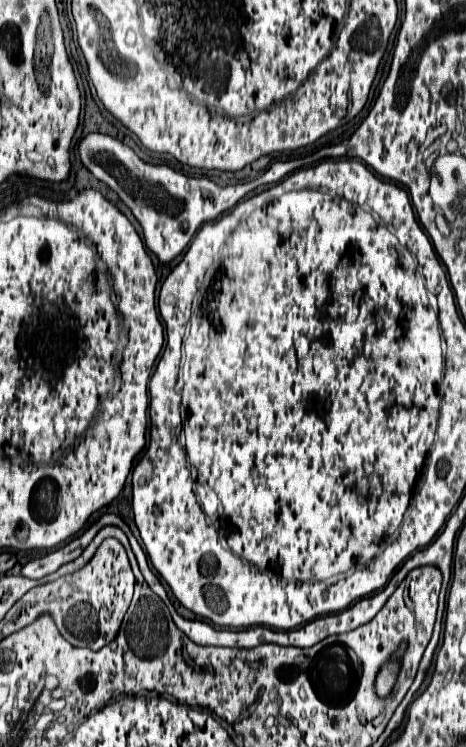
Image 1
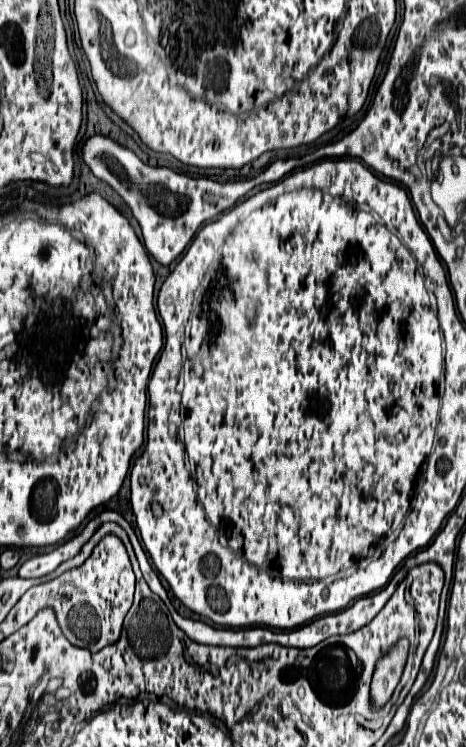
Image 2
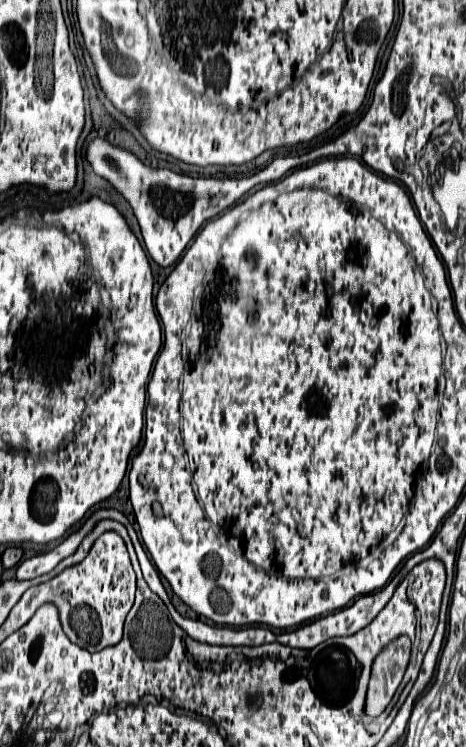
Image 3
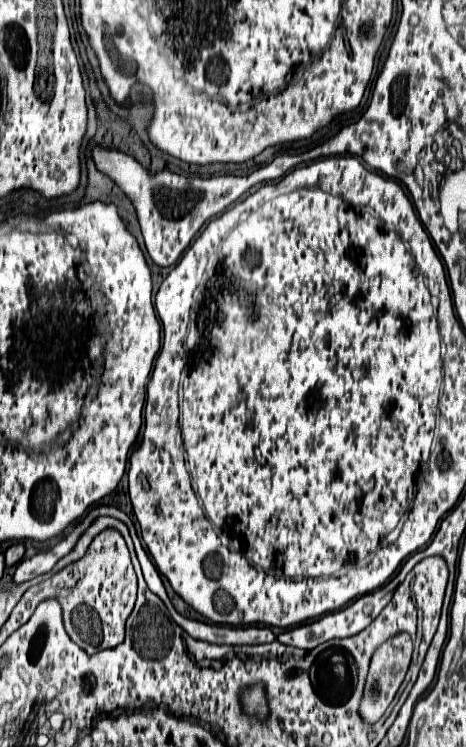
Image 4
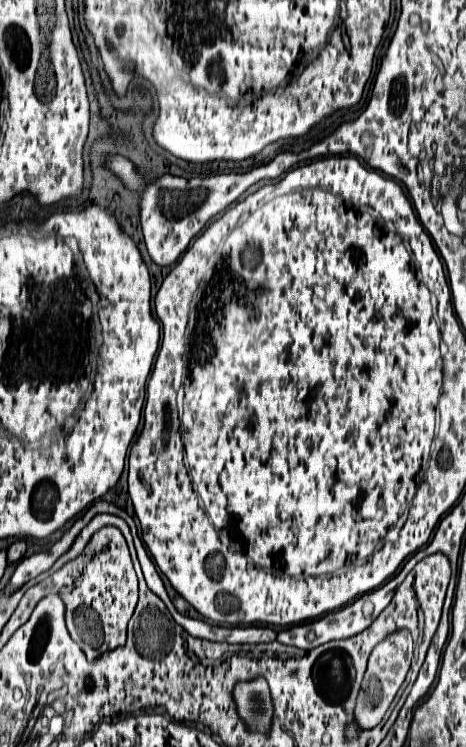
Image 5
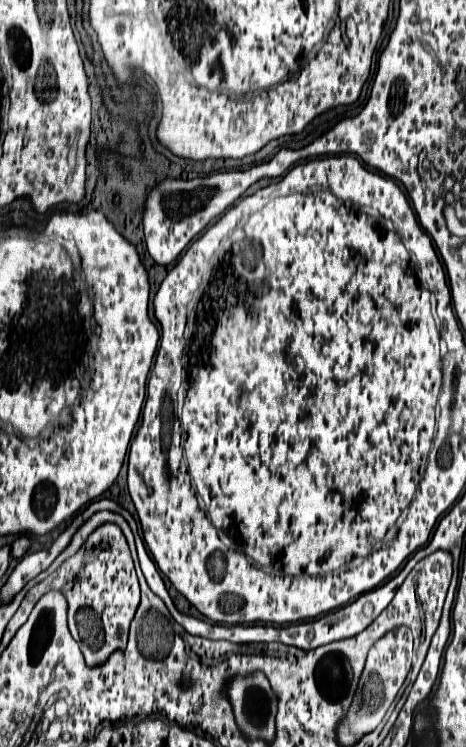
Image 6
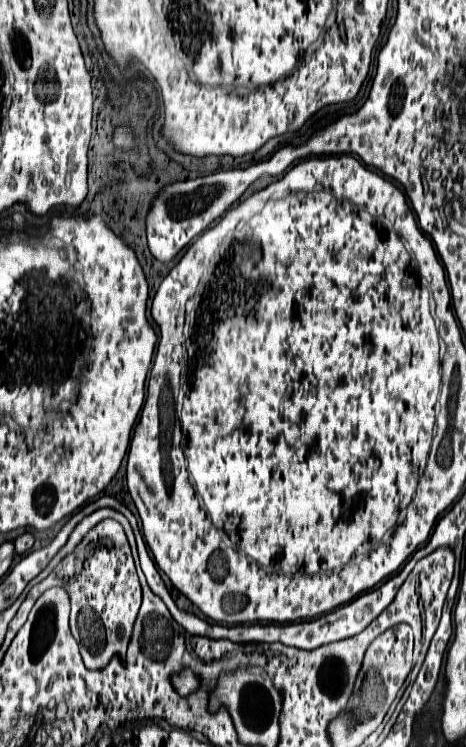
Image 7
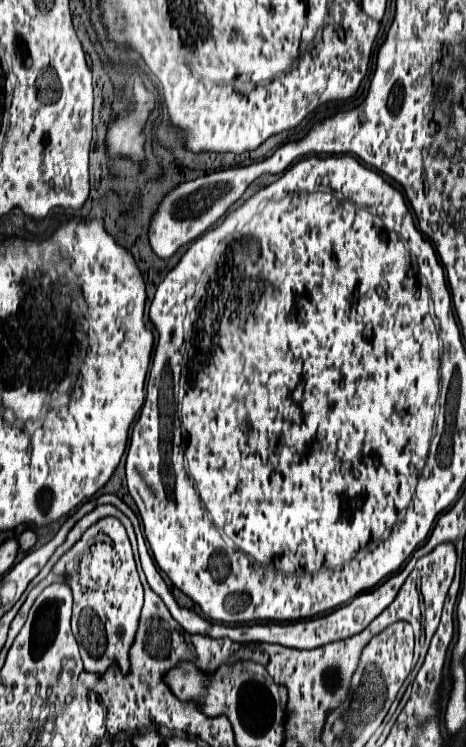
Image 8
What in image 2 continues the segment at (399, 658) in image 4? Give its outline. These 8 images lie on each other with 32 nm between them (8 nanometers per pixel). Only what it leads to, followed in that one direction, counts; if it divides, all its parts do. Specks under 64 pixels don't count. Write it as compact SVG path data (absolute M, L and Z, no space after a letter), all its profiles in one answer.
M400 638L396 646L392 646L380 658L380 664L376 664L376 672L370 684L370 702L374 708L382 708L390 700L394 688L398 686L404 666L406 666L408 648L410 648L408 638Z

